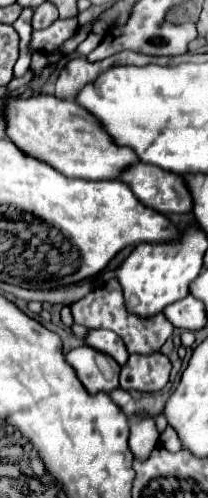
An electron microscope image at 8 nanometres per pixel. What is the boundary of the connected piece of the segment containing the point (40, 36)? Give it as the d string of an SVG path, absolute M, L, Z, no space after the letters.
M69 17L69 19L57 19L53 25L49 25L47 29L41 31L33 31L31 35L31 43L29 43L29 51L31 53L53 53L57 51L67 39L71 39L75 35L75 31L79 29L77 17Z

